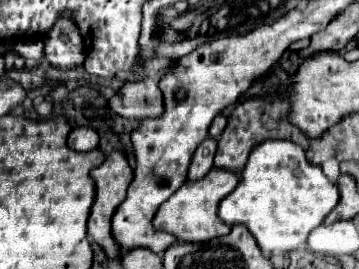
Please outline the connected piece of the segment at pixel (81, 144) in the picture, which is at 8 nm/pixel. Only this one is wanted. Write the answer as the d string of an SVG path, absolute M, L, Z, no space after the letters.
M76 126L68 134L68 148L76 150L76 152L94 150L94 148L98 148L98 134L88 126Z

